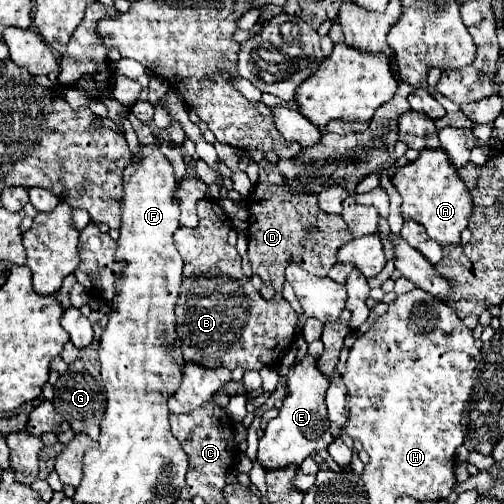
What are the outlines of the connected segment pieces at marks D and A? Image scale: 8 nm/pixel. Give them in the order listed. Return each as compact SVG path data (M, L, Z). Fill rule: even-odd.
M267 160L259 162L259 180L247 198L247 256L253 274L259 274L264 283L273 282L276 292L282 291L284 286L285 268L289 264L287 256L295 256L295 262L311 274L327 276L331 266L337 262L335 252L353 238L343 216L327 216L325 212L319 212L317 198L319 196L311 196L309 192L291 192L277 164Z
M425 148L417 160L397 168L391 182L403 198L403 218L423 224L427 234L443 246L459 244L459 236L467 228L467 220L473 212L473 200L467 186L459 180L457 168L451 168L451 160L443 148Z

